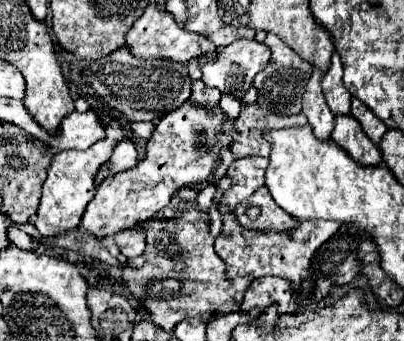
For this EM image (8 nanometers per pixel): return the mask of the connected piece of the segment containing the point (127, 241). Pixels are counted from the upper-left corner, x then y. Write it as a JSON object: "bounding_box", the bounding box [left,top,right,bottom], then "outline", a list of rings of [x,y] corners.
{"bounding_box":[115,230,145,258],"outline":[[[129,230],[115,236],[115,244],[119,246],[125,258],[139,256],[145,250],[145,234],[141,230]]]}

